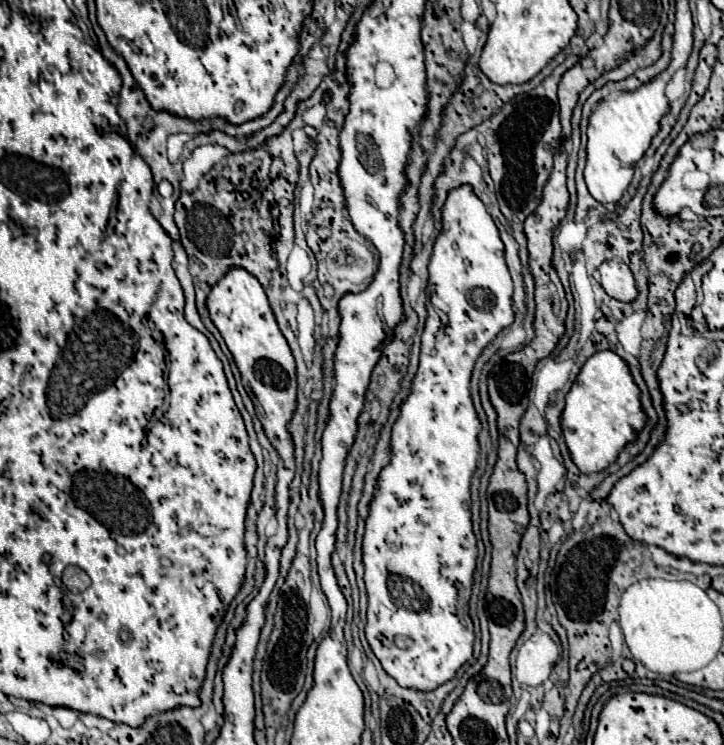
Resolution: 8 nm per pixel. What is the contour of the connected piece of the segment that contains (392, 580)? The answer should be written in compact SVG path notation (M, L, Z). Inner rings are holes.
M471 186L455 188L447 196L447 202L443 206L443 228L441 228L441 234L435 240L433 256L431 256L431 262L429 262L427 294L429 294L429 300L427 300L429 318L425 322L425 330L423 330L423 336L421 336L419 370L417 370L417 376L413 378L413 390L401 406L401 416L393 426L393 436L391 436L391 456L393 458L391 458L389 466L385 466L379 474L379 484L377 484L377 490L375 490L375 498L371 502L371 510L369 510L369 518L367 518L367 526L365 526L365 538L363 538L365 584L367 584L367 596L369 596L367 626L365 626L367 642L369 642L371 650L375 652L375 656L379 658L379 662L383 664L385 672L389 676L393 676L399 686L419 690L419 692L431 692L431 690L439 688L441 684L449 682L457 674L457 670L473 656L475 634L473 634L473 622L471 622L471 616L469 616L469 598L471 598L473 572L475 572L475 562L477 562L477 544L475 544L475 534L473 534L473 526L471 526L471 492L469 492L469 486L471 486L471 478L477 470L477 458L479 458L477 436L481 432L481 422L479 422L479 416L477 416L473 400L471 400L469 382L471 382L471 370L473 370L475 360L479 358L479 354L485 350L485 346L489 342L493 342L493 338L505 326L513 324L513 320L515 320L515 314L513 314L513 280L511 280L507 264L505 264L505 246L501 242L501 236L499 236L499 230L497 230L493 218L489 216L485 204L473 194ZM397 634L413 638L413 646L409 646L405 650L399 650L393 642L393 638Z

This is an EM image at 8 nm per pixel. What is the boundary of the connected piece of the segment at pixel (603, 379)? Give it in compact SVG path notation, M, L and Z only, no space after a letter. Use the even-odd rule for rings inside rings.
M611 350L593 354L569 390L561 416L563 436L577 468L583 474L597 474L605 470L617 460L619 452L627 444L637 440L637 434L645 428L645 424L647 414L641 406L641 392L627 362Z

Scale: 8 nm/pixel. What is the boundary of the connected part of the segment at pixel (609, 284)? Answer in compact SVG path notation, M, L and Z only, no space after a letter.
M607 260L599 268L601 272L601 286L605 292L621 302L633 302L637 298L637 286L633 272L621 260Z

